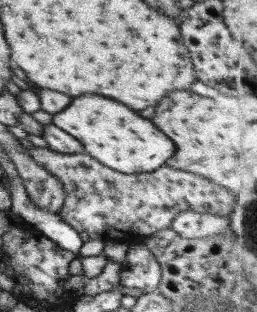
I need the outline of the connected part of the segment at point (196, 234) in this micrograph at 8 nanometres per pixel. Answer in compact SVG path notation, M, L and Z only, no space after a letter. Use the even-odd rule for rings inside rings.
M185 210L175 215L170 229L183 238L207 238L216 234L229 233L228 224L228 217L225 216Z

